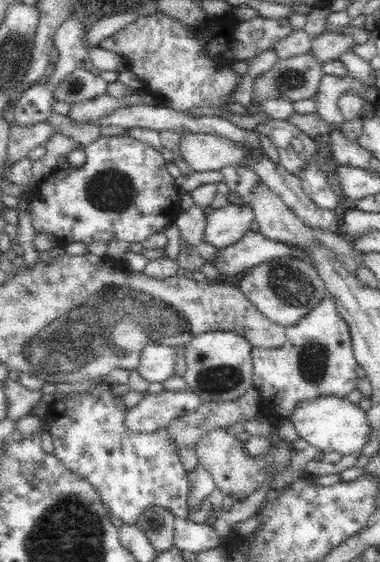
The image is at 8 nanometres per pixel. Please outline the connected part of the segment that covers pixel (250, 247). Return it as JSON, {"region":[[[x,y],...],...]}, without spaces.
{"region":[[[248,230],[236,243],[217,251],[218,261],[215,266],[220,271],[219,276],[240,279],[256,263],[264,263],[272,257],[280,258],[288,255],[313,264],[306,252],[265,238],[258,231]]]}

